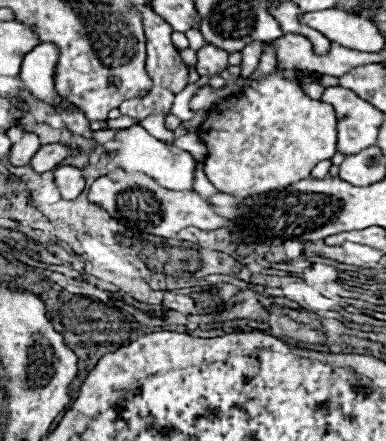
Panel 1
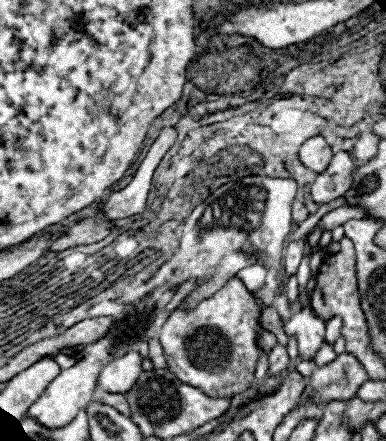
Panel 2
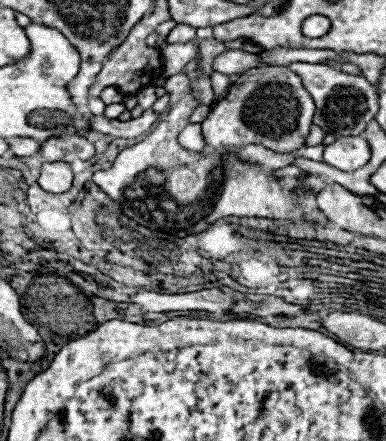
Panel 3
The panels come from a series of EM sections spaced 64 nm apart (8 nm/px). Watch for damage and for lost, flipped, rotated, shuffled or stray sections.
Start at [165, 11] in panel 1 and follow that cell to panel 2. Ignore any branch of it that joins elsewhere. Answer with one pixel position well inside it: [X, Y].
[339, 379]

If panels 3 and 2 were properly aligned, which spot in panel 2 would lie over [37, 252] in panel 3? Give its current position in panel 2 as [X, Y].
[275, 91]

